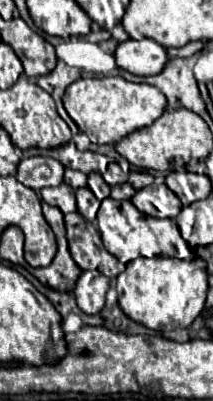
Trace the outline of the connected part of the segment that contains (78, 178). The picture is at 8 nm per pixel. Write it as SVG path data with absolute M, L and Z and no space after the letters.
M67 168L63 182L77 190L77 188L81 188L81 186L87 186L87 174L83 174L83 172L79 172L79 170L73 170L73 168Z

